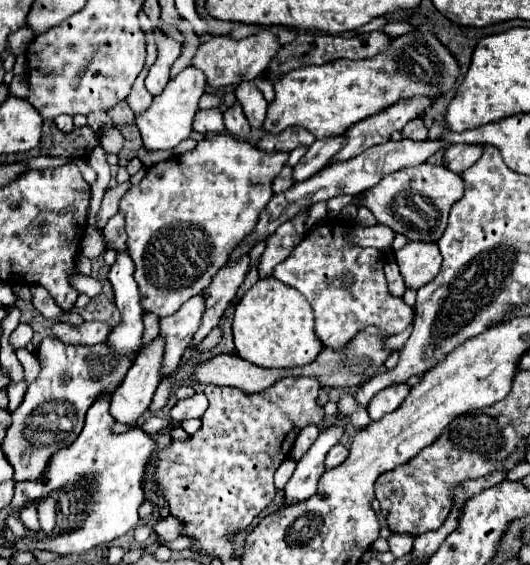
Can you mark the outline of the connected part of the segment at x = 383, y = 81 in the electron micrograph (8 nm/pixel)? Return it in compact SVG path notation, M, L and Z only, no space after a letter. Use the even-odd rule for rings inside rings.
M415 28L395 38L387 52L367 60L335 60L323 66L305 66L275 82L275 100L267 108L263 130L279 134L289 126L301 126L315 138L341 136L353 124L383 112L399 100L427 96L433 102L455 88L459 64L453 54L429 30Z

